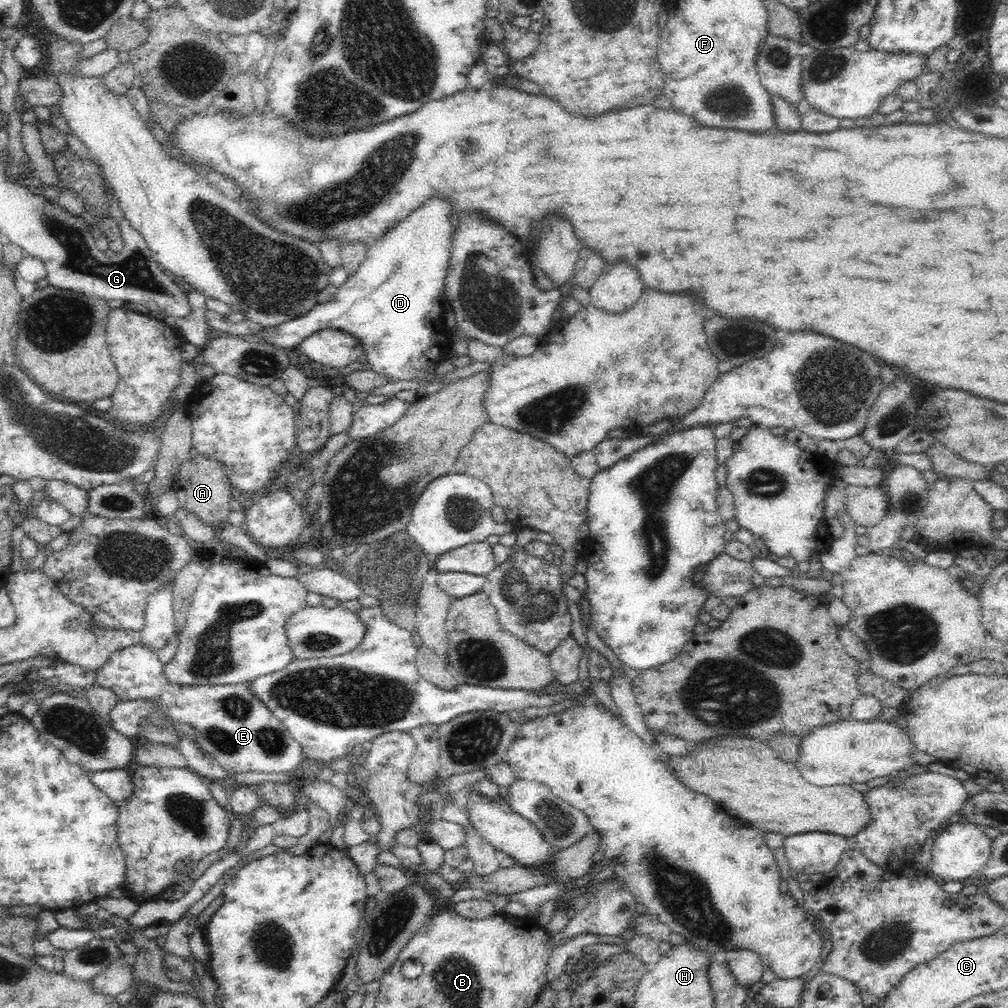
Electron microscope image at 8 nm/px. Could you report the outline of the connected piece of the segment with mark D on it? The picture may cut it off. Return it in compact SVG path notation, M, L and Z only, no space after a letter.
M434 196L421 208L412 212L396 226L392 226L384 236L369 245L367 257L346 282L337 288L335 297L326 303L318 303L304 316L288 320L275 327L267 327L256 333L264 343L272 344L276 348L297 347L306 336L318 330L339 330L347 332L356 338L364 349L363 359L367 360L369 368L387 376L391 380L430 380L436 373L422 373L425 369L435 369L443 362L445 353L450 349L451 331L444 323L444 314L448 310L448 299L445 285L449 270L452 250L452 206L446 200Z

